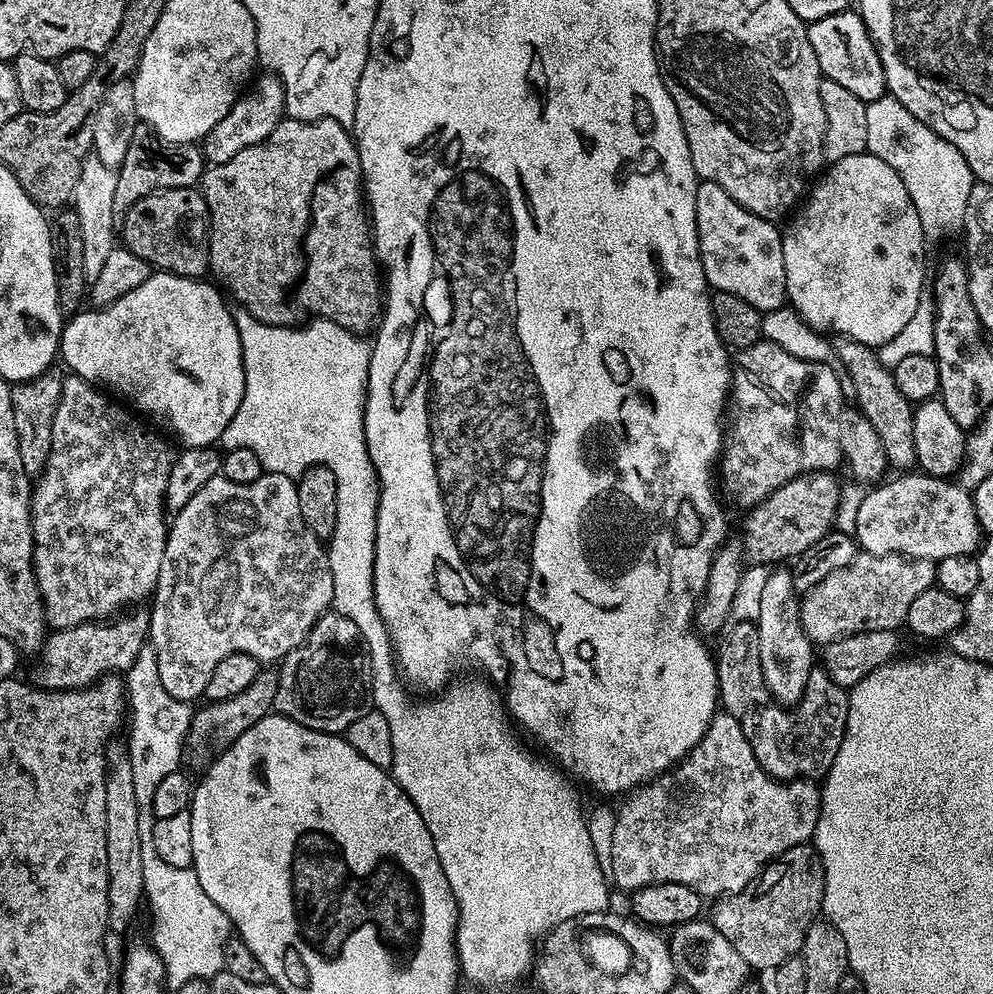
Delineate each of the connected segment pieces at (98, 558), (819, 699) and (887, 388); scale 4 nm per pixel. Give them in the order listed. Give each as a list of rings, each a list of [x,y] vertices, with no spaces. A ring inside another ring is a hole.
[[[68,374],[63,377],[62,398],[58,402],[58,410],[54,414],[54,434],[50,446],[50,458],[46,462],[44,471],[34,480],[32,490],[32,568],[36,571],[36,585],[40,591],[40,599],[44,601],[44,619],[47,627],[52,630],[79,624],[103,622],[115,617],[121,610],[131,609],[133,606],[147,601],[156,590],[158,570],[162,566],[164,544],[168,540],[164,495],[166,494],[166,482],[170,478],[174,452],[168,449],[166,441],[159,440],[152,432],[147,432],[135,420],[137,417],[131,411],[129,411],[130,413],[123,412],[118,405],[111,404],[107,398],[109,399],[99,387],[87,384],[81,376]]]
[[[738,622],[734,628],[729,627],[723,635],[720,653],[715,653],[718,688],[720,689],[719,703],[723,711],[728,712],[742,726],[742,734],[746,734],[746,742],[750,742],[750,750],[754,750],[754,758],[766,769],[773,780],[791,782],[803,780],[816,782],[828,775],[830,766],[834,766],[834,758],[838,754],[838,746],[846,734],[848,721],[848,692],[823,667],[813,667],[810,678],[806,682],[806,690],[800,703],[788,707],[772,697],[762,676],[762,658],[758,658],[758,630],[755,623]]]
[[[837,339],[834,351],[844,367],[844,376],[852,379],[852,392],[856,395],[855,407],[870,422],[874,434],[884,447],[884,456],[889,465],[896,470],[912,470],[917,467],[916,451],[914,450],[914,430],[912,413],[913,401],[907,400],[898,390],[898,382],[894,382],[892,369],[881,362],[877,349],[870,344],[853,340]]]

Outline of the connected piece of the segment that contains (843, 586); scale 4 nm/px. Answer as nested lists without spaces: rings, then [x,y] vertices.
[[[861,551],[854,558],[854,562],[850,562],[850,566],[844,566],[842,570],[836,570],[834,574],[830,574],[818,586],[807,589],[803,593],[800,601],[800,617],[802,618],[802,626],[806,630],[806,634],[812,639],[813,645],[827,646],[830,642],[840,640],[843,636],[853,636],[859,632],[873,632],[874,630],[896,630],[907,621],[908,611],[914,602],[914,598],[918,598],[918,594],[922,594],[922,590],[933,587],[936,584],[936,565],[931,560],[915,560],[909,559],[907,556],[892,555],[892,556],[872,556],[866,551]]]

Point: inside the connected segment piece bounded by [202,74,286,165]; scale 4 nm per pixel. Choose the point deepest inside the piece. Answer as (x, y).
(258, 112)

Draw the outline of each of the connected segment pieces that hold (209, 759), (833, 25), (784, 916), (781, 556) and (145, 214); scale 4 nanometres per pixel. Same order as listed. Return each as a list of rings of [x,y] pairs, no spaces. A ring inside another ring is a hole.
[[[261,670],[258,678],[254,678],[254,682],[250,682],[242,694],[205,703],[205,708],[197,707],[188,727],[188,737],[184,740],[183,759],[189,764],[187,767],[207,770],[243,732],[250,730],[250,726],[254,726],[263,716],[269,715],[274,709],[274,694],[278,694],[279,677],[279,671]]]
[[[845,10],[811,21],[808,24],[808,37],[810,46],[814,46],[814,58],[818,58],[823,79],[838,82],[838,86],[846,86],[854,98],[865,102],[885,95],[886,85],[880,55],[859,11]]]
[[[811,843],[799,844],[782,855],[777,856],[771,864],[767,864],[764,871],[756,877],[754,883],[745,888],[743,892],[735,892],[733,896],[726,896],[715,901],[710,921],[742,954],[749,969],[775,971],[775,969],[799,953],[804,945],[806,930],[821,915],[824,907],[824,867],[822,858],[816,853]]]
[[[809,472],[786,482],[755,505],[744,520],[745,557],[752,564],[776,566],[802,555],[814,542],[833,531],[832,523],[840,508],[840,484],[834,477],[832,472]]]
[[[199,187],[167,188],[143,196],[122,216],[122,244],[153,269],[169,272],[171,276],[203,277],[209,271],[208,239],[212,237],[212,219],[206,206],[206,198]]]

